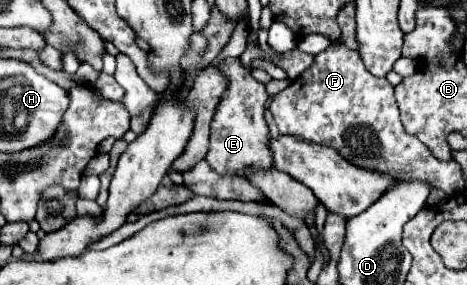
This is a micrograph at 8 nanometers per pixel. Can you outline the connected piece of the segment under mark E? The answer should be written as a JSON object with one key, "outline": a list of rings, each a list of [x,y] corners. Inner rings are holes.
{"outline":[[[224,58],[218,62],[218,68],[222,68],[222,74],[226,76],[228,88],[222,94],[222,100],[210,124],[210,148],[206,154],[206,162],[210,164],[210,168],[224,176],[242,176],[242,168],[274,168],[270,134],[264,122],[268,98],[266,86],[250,76],[240,58]]]}

